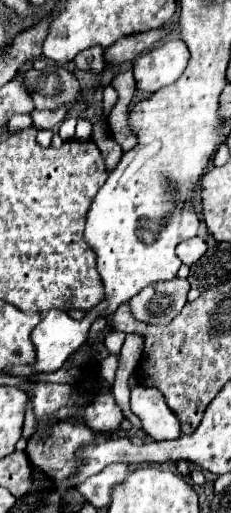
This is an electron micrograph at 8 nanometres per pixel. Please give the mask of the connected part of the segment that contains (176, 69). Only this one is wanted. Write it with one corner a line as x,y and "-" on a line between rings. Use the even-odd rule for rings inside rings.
180,38
164,40
134,60
136,88
152,94
174,84
186,70
188,58
190,52

